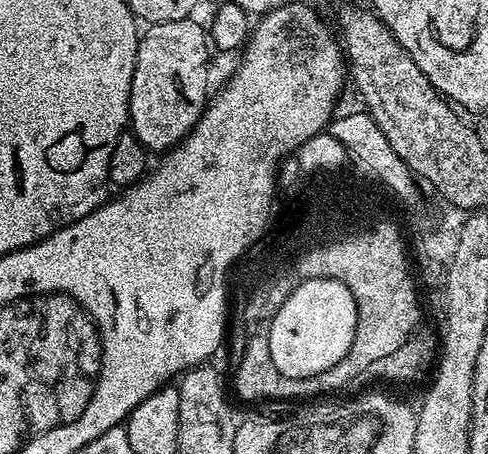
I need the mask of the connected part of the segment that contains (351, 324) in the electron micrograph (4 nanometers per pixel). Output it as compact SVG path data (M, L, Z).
M325 276L307 278L273 316L270 355L286 378L310 378L345 358L354 342L356 306L354 294L342 282Z

